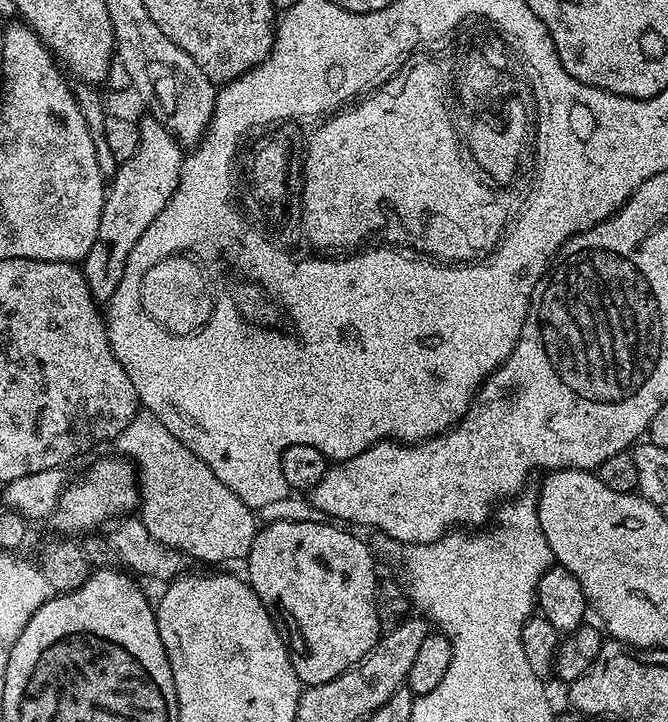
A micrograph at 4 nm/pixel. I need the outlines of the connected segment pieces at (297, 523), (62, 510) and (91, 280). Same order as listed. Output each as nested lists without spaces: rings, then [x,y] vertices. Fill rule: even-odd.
[[[276,520],[273,524],[266,525],[265,528],[263,525],[257,531],[253,545],[250,546],[246,557],[246,564],[248,564],[246,579],[252,585],[254,594],[258,594],[262,606],[266,606],[266,610],[272,615],[272,619],[276,621],[276,629],[284,637],[285,644],[288,645],[288,651],[292,654],[292,665],[298,674],[301,685],[304,686],[330,682],[334,678],[338,678],[338,674],[342,674],[347,668],[353,668],[354,665],[359,664],[363,660],[364,655],[374,647],[376,641],[382,635],[380,619],[376,613],[376,585],[378,583],[378,575],[376,576],[376,564],[372,561],[371,550],[358,537],[351,536],[348,533],[351,531],[347,527],[337,526],[332,522],[324,523],[328,524],[319,524],[316,520]]]
[[[127,459],[100,460],[88,473],[84,480],[77,484],[69,483],[60,493],[60,500],[56,504],[54,521],[61,528],[61,533],[92,534],[96,527],[107,525],[109,522],[123,517],[137,507],[138,504],[138,476]]]
[[[148,114],[145,120],[139,121],[139,125],[138,150],[134,158],[123,161],[110,178],[102,218],[98,222],[98,238],[94,238],[94,246],[90,246],[90,254],[86,254],[82,262],[86,286],[90,286],[90,294],[101,306],[114,298],[114,290],[118,290],[118,282],[122,282],[126,262],[134,246],[138,246],[138,238],[142,238],[150,222],[166,210],[166,202],[170,202],[180,181],[180,165],[185,158],[180,141],[162,122]]]

